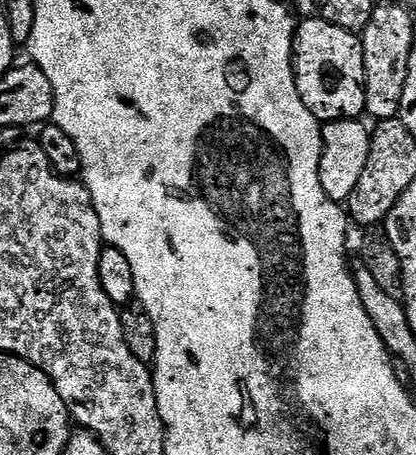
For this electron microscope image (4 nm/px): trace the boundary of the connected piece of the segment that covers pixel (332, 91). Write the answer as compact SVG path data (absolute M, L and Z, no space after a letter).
M321 16L301 20L292 38L292 70L296 76L298 95L302 95L302 103L306 103L317 121L354 121L364 113L364 48L357 34L342 31L342 27L326 23Z

